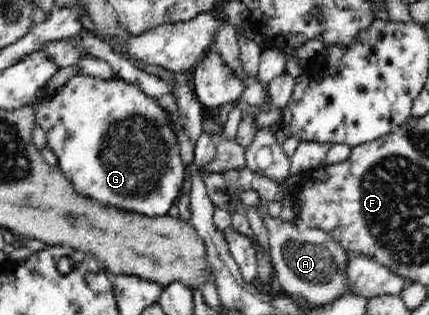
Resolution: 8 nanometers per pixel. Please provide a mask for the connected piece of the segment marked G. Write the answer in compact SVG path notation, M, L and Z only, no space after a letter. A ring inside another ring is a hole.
M77 75L55 94L37 97L33 103L36 124L46 134L46 146L57 156L58 168L79 196L148 218L166 216L169 208L176 205L181 190L187 185L187 166L181 158L175 123L169 111L145 95L137 84L127 83L120 77L103 80Z

